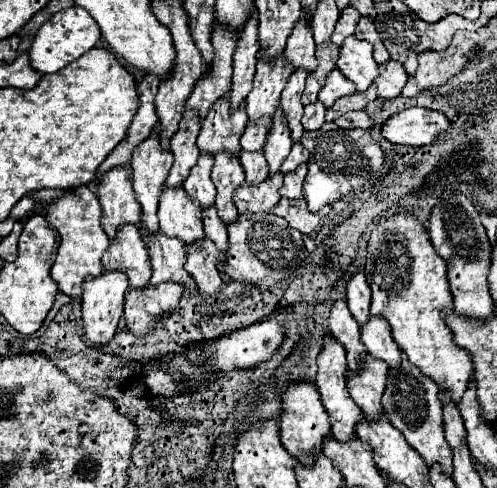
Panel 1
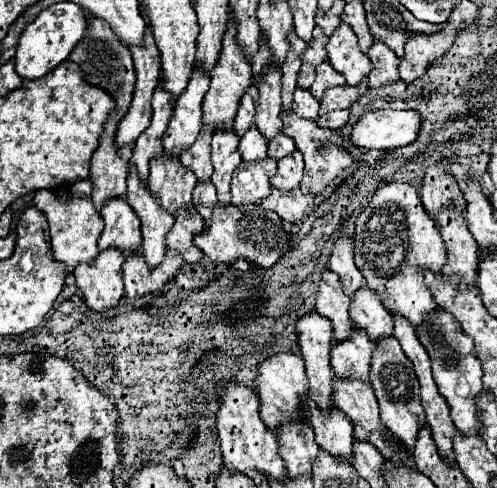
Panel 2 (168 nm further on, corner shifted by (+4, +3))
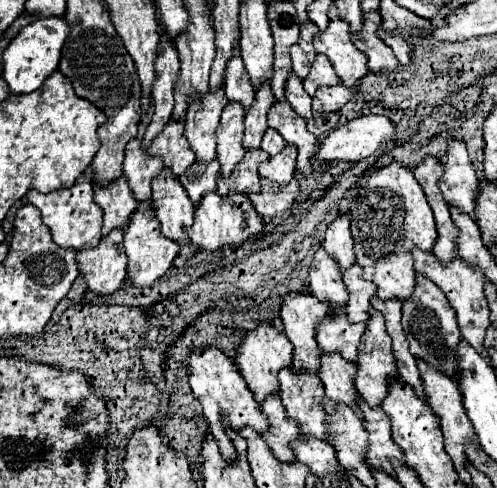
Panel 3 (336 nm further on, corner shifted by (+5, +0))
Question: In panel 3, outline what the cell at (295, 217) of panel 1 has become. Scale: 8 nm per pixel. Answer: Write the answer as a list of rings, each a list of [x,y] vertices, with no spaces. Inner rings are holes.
[[[262,178],[260,192],[258,194],[248,192],[248,196],[250,196],[254,210],[260,216],[274,218],[274,216],[282,216],[288,208],[292,208],[294,200],[298,198],[298,192],[300,192],[298,180],[292,180],[286,186],[280,186],[280,184],[272,184],[272,180],[268,178]]]

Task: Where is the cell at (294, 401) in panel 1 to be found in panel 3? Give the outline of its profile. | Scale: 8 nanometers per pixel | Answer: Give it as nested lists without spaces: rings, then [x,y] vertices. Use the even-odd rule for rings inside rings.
[[[260,320],[254,330],[246,332],[236,348],[236,358],[234,358],[240,376],[248,384],[248,388],[254,392],[254,398],[262,402],[266,396],[278,392],[278,372],[284,366],[292,366],[292,344],[290,340],[274,328],[268,320]]]

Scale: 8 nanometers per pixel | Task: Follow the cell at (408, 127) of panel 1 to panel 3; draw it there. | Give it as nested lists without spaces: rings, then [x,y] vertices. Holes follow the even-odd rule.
[[[360,116],[328,134],[314,158],[318,162],[358,162],[392,138],[396,126],[386,116]]]

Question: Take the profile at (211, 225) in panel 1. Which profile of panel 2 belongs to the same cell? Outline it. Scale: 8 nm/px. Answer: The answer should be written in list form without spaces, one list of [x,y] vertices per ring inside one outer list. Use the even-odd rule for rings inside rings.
[[[211,181],[209,183],[197,183],[197,187],[193,191],[193,203],[195,203],[197,213],[203,217],[205,225],[209,225],[213,207],[217,205],[217,195],[215,195],[215,189],[213,189]]]

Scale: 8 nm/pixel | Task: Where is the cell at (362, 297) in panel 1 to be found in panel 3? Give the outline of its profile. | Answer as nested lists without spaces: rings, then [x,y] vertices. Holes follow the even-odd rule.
[[[346,214],[336,216],[336,220],[328,226],[322,246],[340,264],[340,270],[348,270],[354,264],[354,246],[352,246],[352,236],[350,236],[350,220],[348,220]]]

